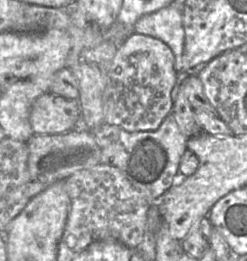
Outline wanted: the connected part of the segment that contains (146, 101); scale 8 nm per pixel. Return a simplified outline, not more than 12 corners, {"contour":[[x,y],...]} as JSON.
{"contour":[[132,33],[117,49],[104,122],[157,130],[171,114],[175,56]]}

